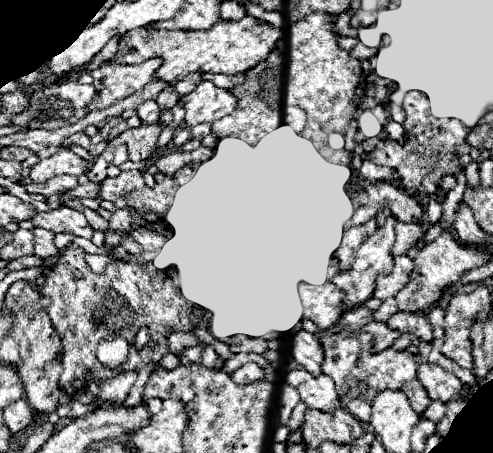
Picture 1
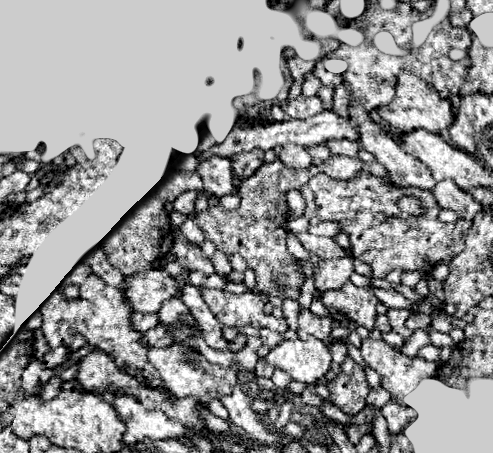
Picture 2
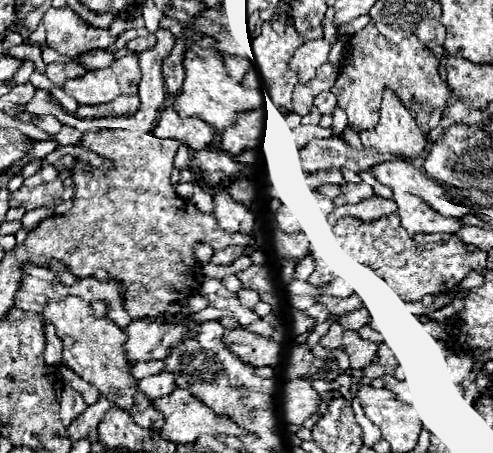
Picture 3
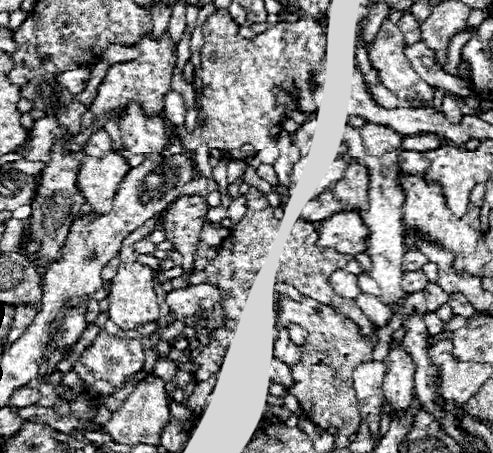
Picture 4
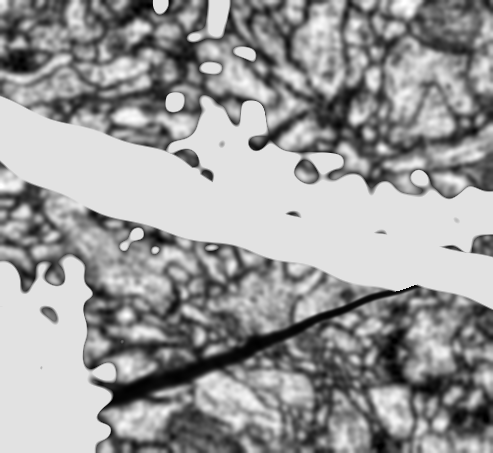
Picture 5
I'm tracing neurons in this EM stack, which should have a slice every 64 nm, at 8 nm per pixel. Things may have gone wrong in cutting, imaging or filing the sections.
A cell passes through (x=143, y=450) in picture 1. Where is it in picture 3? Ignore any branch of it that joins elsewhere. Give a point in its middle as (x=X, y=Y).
(x=398, y=132)

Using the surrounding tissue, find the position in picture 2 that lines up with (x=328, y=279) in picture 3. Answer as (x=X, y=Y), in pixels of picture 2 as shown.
(x=327, y=223)

